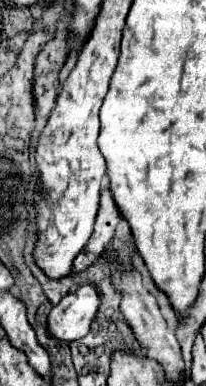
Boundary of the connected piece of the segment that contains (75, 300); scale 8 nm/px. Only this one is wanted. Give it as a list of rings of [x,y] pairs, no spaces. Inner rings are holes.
[[[81,285],[75,293],[65,295],[57,307],[51,309],[47,317],[49,337],[71,343],[89,333],[91,321],[99,309],[99,293],[95,285]]]

